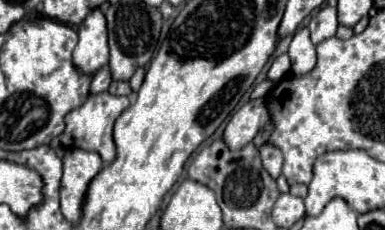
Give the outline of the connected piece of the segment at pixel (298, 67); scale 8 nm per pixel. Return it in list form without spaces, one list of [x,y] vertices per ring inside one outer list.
[[[302,27],[292,37],[292,43],[288,47],[288,55],[292,59],[292,75],[306,75],[316,65],[316,47],[310,41],[308,27]]]

